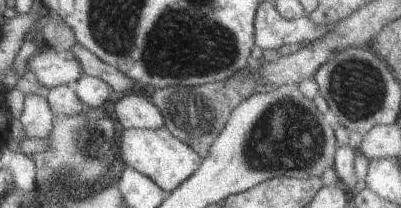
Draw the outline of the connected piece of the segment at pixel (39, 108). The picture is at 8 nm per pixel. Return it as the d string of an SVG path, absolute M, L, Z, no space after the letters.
M29 94L25 96L23 112L17 123L19 132L26 138L43 139L49 136L49 130L53 128L54 116L45 97Z

